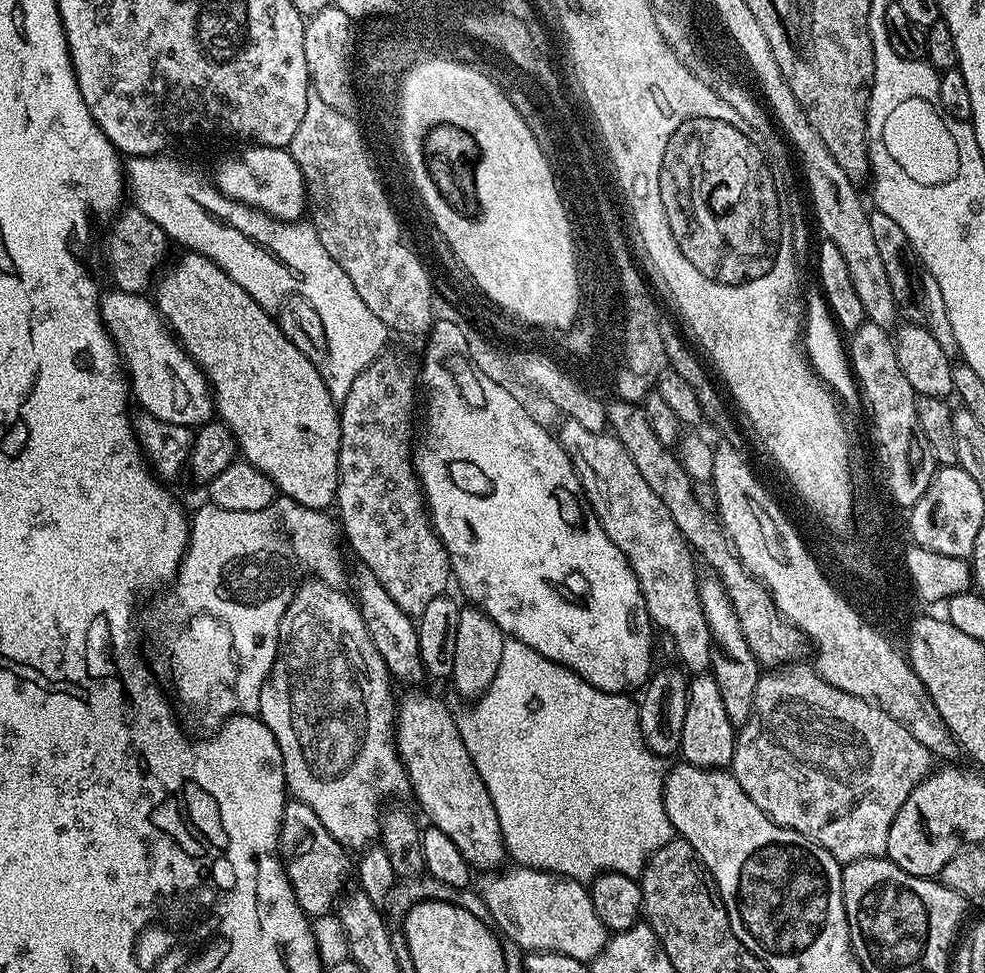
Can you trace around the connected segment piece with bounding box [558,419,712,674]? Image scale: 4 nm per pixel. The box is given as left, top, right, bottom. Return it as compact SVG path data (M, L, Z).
M565 419L563 423L560 432L558 431L559 442L566 450L578 474L584 496L588 500L588 505L594 510L602 530L606 530L610 542L614 542L614 546L622 550L622 554L628 559L628 565L634 570L653 625L659 631L661 628L672 638L676 652L685 665L680 664L689 673L707 673L712 667L712 643L710 642L710 626L706 622L706 614L698 598L698 571L696 572L696 566L692 562L694 561L693 553L684 541L683 534L678 530L678 526L674 526L670 518L670 510L666 510L662 498L658 498L658 494L650 490L646 478L642 478L642 473L638 471L638 466L634 466L634 458L626 454L622 442L618 442L615 436L607 431L585 430L580 423L573 420Z

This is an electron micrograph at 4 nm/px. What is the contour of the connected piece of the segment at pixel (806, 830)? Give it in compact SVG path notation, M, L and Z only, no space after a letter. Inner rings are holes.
M796 662L761 675L754 690L750 718L739 725L730 771L758 806L778 826L794 830L826 849L841 865L871 856L883 857L888 831L902 810L902 802L933 771L931 752L890 714L869 700L846 694L816 673L815 667Z

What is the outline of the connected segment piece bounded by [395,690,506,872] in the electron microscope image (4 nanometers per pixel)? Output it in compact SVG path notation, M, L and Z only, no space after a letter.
M420 690L399 697L396 714L396 748L408 771L411 795L416 795L421 810L428 815L427 823L442 830L462 850L462 858L472 869L495 871L506 860L502 826L494 802L490 802L490 794L462 742L457 717L452 717L451 710L438 697L416 691Z

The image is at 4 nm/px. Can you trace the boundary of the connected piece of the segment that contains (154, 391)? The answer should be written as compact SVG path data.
M111 291L103 293L100 319L116 343L135 403L137 400L143 411L162 422L174 422L191 429L208 423L214 416L214 397L208 379L172 335L155 303L138 292Z

